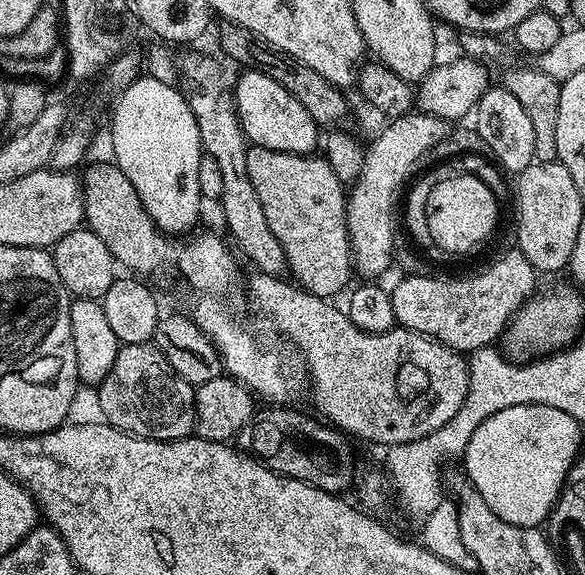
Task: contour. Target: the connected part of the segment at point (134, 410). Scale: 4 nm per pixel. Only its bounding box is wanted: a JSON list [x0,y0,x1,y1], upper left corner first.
[96,342,197,440]

